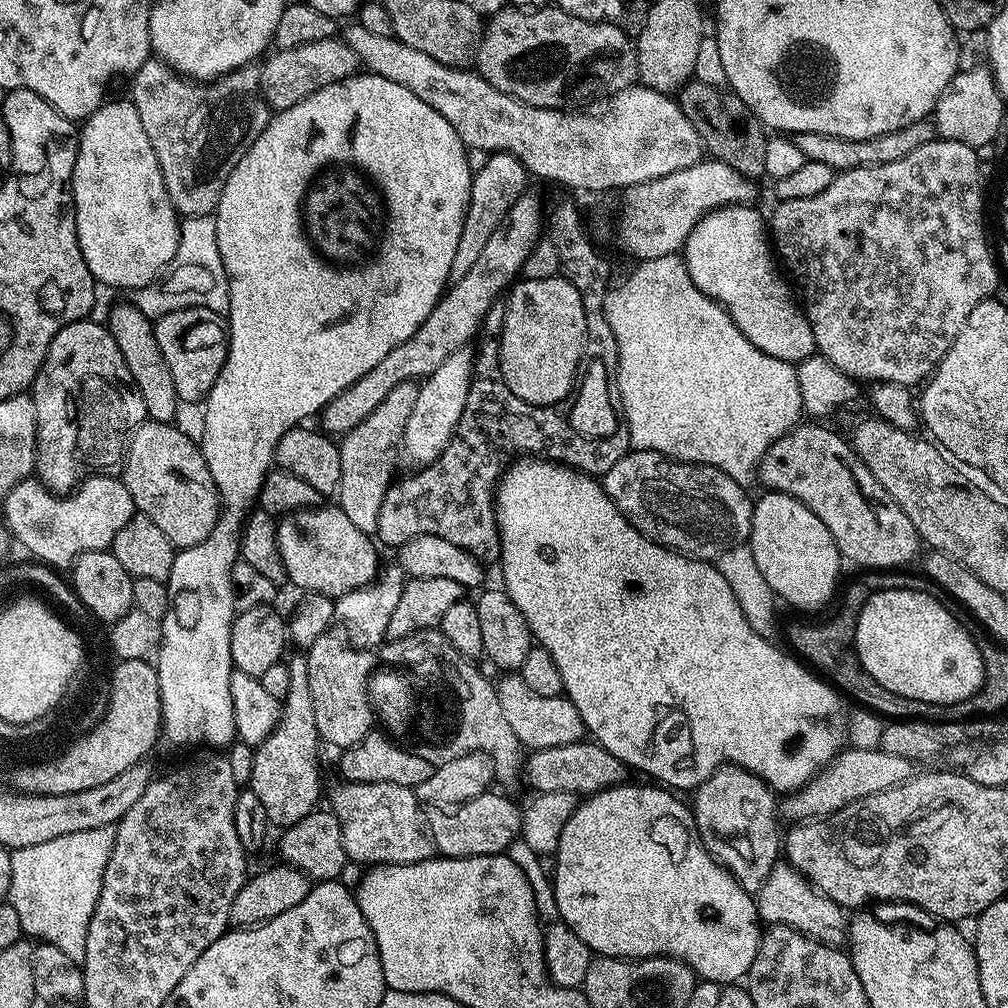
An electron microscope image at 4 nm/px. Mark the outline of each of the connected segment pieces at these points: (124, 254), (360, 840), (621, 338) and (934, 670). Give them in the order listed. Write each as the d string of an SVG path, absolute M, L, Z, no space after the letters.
M128 98L114 100L110 104L103 103L83 121L79 133L80 146L76 149L74 174L70 187L72 205L76 207L76 233L78 234L78 246L82 250L82 258L86 258L86 266L90 270L93 280L101 285L109 284L112 288L128 288L127 290L144 288L153 283L167 269L180 245L180 220L176 207L170 202L170 194L166 190L166 182L162 178L162 170L158 166L158 158L154 154L154 146L150 146L150 138L146 138L146 130L142 130L142 118L138 118L138 110Z
M363 784L345 789L337 794L334 811L342 826L349 861L360 866L383 866L418 865L433 859L436 843L432 840L430 820L426 812L424 816L422 801L413 789L397 784Z
M673 254L653 260L641 260L636 267L638 267L636 273L625 284L620 284L617 288L615 285L609 291L604 306L605 319L609 323L609 330L616 339L614 352L615 355L620 355L620 361L616 364L616 384L614 383L614 388L618 393L618 404L622 409L624 421L628 423L629 445L638 452L657 452L660 456L666 456L670 460L679 460L682 464L703 466L709 470L722 472L736 484L747 485L747 480L755 472L757 475L762 461L772 451L773 447L801 423L804 403L802 402L795 367L766 354L762 350L758 350L758 346L754 346L754 342L750 342L750 338L746 338L746 334L742 334L742 330L733 322L726 309L712 300L696 284L683 255Z
M880 588L865 600L856 616L852 642L860 665L886 690L902 698L931 704L957 704L970 698L984 684L985 657L972 641L972 636L960 625L960 620L940 600L925 590L914 588Z

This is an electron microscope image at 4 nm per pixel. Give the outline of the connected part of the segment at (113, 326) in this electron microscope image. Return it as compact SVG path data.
M134 306L127 307L111 309L110 331L114 342L118 342L118 350L122 350L124 365L130 370L132 380L142 394L144 415L149 421L157 424L175 421L178 401L174 390L174 378L170 378L170 366L166 366L166 358L162 358L153 321Z

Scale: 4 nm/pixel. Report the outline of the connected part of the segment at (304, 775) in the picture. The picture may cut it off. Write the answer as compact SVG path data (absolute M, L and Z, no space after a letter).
M300 654L287 661L290 670L290 690L279 709L279 720L271 733L252 753L252 778L250 790L258 794L258 802L266 809L269 825L287 830L302 818L306 818L319 804L320 800L320 764L316 759L320 756L322 741L314 722L314 698L310 698L310 678L308 677L308 657Z

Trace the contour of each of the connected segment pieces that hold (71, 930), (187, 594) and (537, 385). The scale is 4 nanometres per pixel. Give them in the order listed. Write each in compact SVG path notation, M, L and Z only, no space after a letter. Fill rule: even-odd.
M95 828L78 830L74 834L62 834L62 838L51 838L48 842L15 849L11 853L12 877L10 878L7 903L14 906L22 922L24 936L42 936L49 945L56 946L66 958L73 962L83 961L86 954L86 934L90 930L90 918L102 890L102 874L106 862L110 862L112 847L116 841L116 829Z
M217 519L214 530L203 542L177 551L166 581L170 607L162 621L160 661L155 661L154 667L160 678L166 736L176 744L205 740L208 746L228 746L237 735L230 692L234 671L230 634L234 619L232 565L238 555L235 520Z
M532 276L532 279L517 281L509 291L510 298L508 300L508 306L506 308L506 314L504 316L504 322L502 324L502 331L500 331L498 338L504 342L504 365L498 368L500 378L503 380L504 385L507 386L509 390L514 390L516 394L520 394L522 398L526 400L532 400L534 402L542 403L544 408L551 408L552 405L562 401L570 392L573 384L578 366L582 356L585 355L586 349L580 345L580 340L582 340L582 331L587 330L587 316L584 310L584 294L578 291L577 287L574 286L568 279L563 276Z

